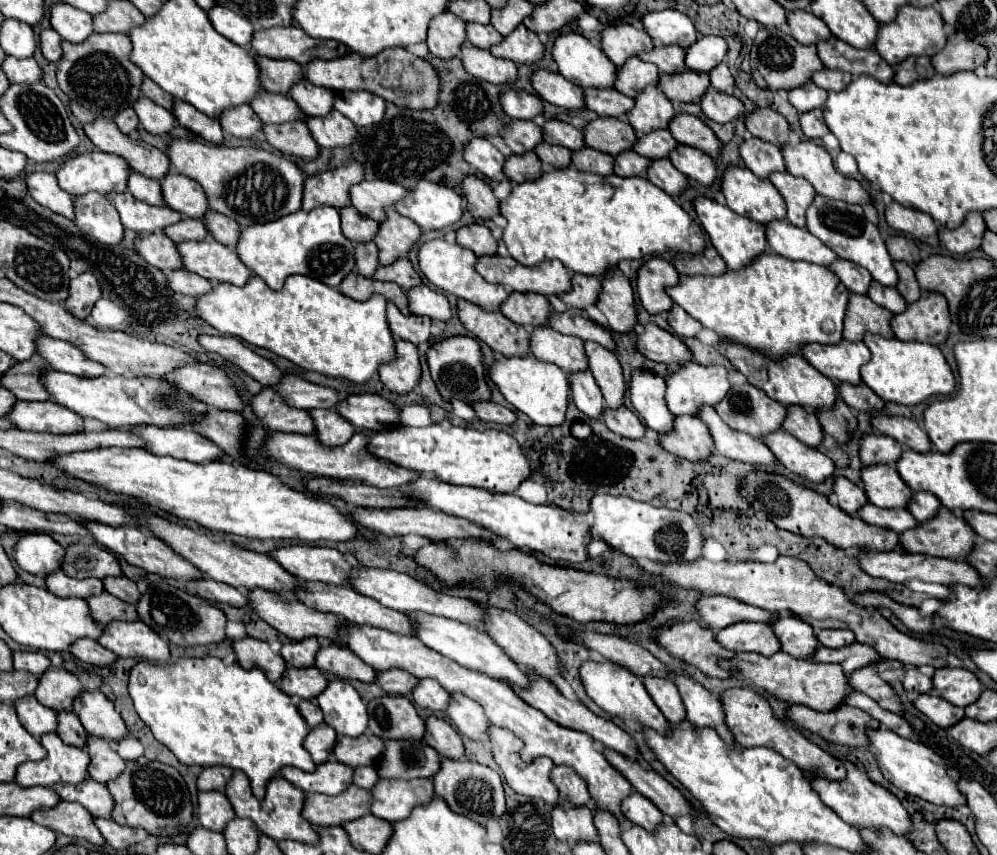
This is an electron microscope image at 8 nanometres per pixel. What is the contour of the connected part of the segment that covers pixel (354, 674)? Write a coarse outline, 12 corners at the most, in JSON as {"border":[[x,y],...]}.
{"border":[[325,645],[315,667],[339,679],[375,681],[375,671],[347,647]]}

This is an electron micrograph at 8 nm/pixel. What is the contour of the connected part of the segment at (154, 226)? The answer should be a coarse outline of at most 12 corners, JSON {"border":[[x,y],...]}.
{"border":[[129,191],[109,193],[121,223],[137,233],[163,231],[181,213],[137,201]]}

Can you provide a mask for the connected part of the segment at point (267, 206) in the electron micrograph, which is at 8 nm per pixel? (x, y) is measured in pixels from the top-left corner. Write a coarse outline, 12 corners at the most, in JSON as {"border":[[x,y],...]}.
{"border":[[173,139],[177,173],[239,227],[301,209],[305,177],[257,147]]}

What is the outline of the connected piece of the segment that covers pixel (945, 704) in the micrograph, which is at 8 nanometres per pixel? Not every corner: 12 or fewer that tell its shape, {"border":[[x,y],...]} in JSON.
{"border":[[919,695],[915,707],[937,727],[965,717],[961,707],[935,695]]}

